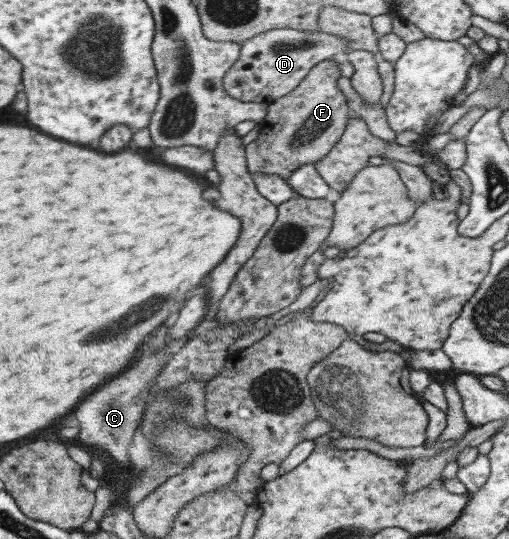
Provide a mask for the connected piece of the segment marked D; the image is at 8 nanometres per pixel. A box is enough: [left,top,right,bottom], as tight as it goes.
[222,27,349,104]

